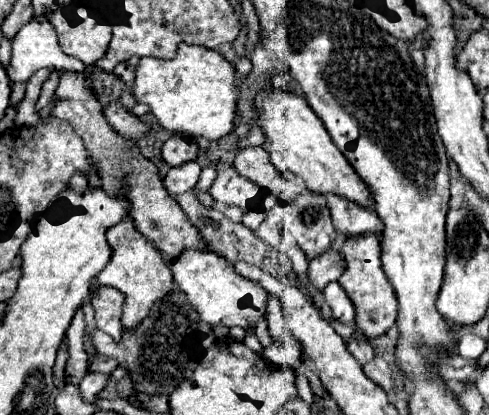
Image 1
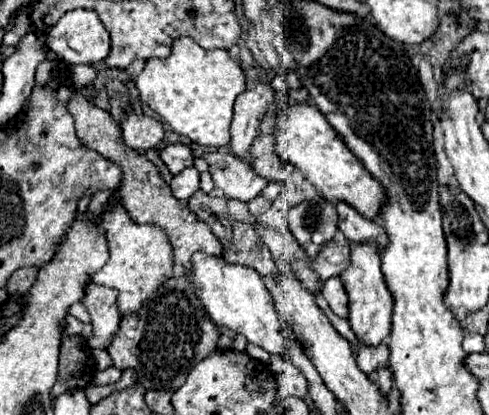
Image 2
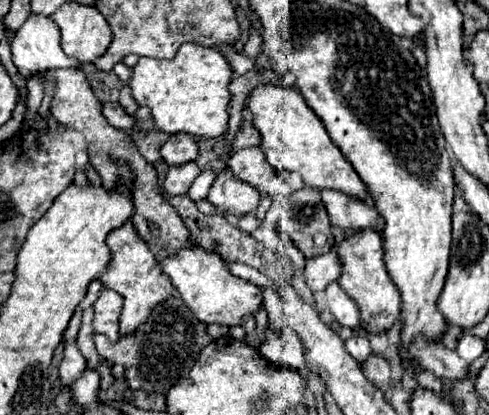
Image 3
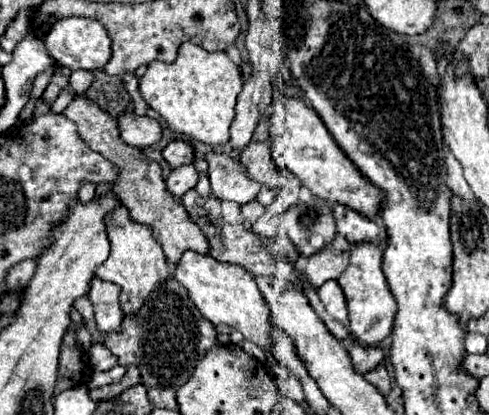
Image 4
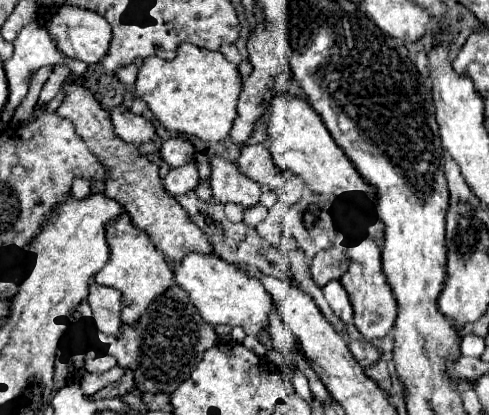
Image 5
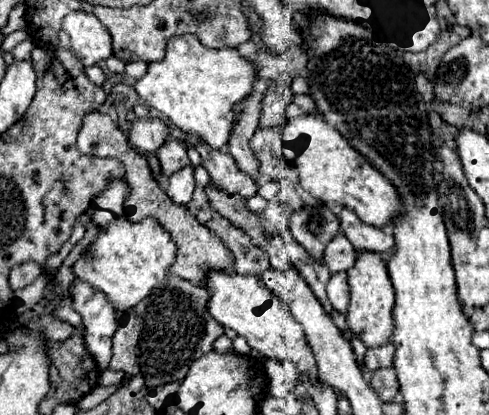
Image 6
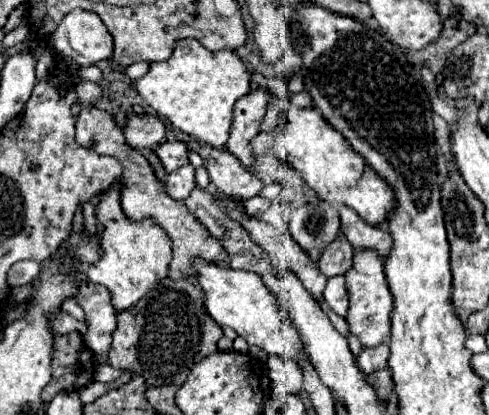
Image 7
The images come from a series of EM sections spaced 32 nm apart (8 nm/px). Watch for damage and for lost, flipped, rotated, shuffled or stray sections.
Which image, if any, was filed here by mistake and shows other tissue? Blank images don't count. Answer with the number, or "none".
none

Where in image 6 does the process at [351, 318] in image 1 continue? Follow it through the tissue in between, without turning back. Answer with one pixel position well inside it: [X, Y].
[338, 292]

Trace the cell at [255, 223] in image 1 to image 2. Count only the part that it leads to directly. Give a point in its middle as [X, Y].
[258, 206]

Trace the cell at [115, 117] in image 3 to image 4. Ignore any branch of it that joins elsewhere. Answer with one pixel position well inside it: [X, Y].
[139, 132]

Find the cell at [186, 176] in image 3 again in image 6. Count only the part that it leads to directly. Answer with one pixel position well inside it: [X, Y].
[181, 186]

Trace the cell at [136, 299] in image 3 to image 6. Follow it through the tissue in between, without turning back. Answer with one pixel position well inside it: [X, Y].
[131, 258]

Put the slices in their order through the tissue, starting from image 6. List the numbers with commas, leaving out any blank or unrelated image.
6, 7, 2, 4, 5, 1, 3

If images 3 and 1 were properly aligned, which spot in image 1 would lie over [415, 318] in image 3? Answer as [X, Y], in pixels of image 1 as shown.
[414, 317]

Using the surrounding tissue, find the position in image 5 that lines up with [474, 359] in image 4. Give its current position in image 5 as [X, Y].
[472, 361]

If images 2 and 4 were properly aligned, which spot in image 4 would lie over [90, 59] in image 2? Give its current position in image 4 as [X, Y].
[91, 66]

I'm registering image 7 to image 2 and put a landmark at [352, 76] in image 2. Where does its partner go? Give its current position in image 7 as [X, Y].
[353, 77]

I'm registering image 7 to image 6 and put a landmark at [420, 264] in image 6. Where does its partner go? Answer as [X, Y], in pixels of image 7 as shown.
[419, 265]

